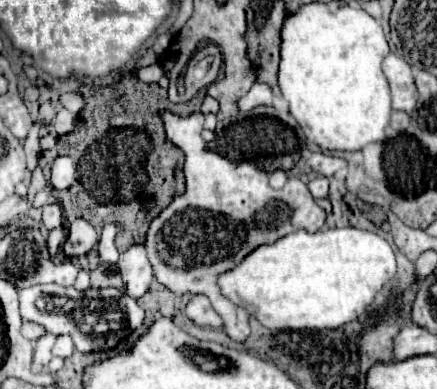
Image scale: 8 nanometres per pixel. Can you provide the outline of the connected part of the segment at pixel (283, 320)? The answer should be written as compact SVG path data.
M354 227L326 229L326 231L296 231L276 243L260 245L248 253L232 271L218 275L220 291L232 303L244 307L268 329L334 329L340 327L371 305L374 295L396 273L396 257L390 243L376 233Z

